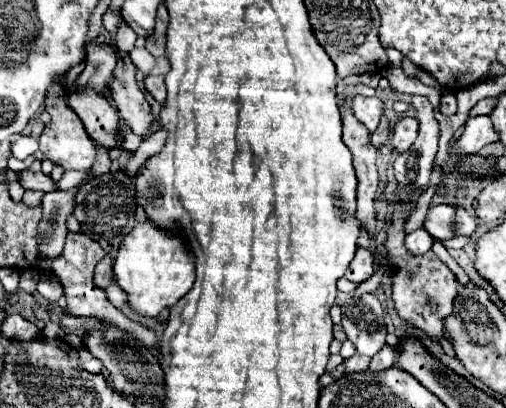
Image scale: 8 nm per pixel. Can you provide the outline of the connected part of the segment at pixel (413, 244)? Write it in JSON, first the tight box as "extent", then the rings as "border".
{"extent":[405,227,433,253],"border":[[[421,227],[421,229],[415,229],[415,231],[407,233],[405,243],[407,243],[407,249],[409,249],[409,251],[427,253],[427,251],[431,249],[431,245],[433,245],[433,237]]]}

